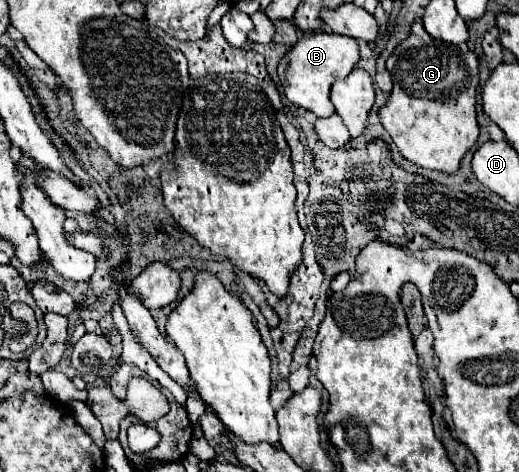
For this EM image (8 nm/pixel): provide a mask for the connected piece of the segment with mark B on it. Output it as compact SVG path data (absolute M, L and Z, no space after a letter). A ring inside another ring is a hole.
M308 33L304 35L278 63L278 77L288 101L312 111L316 117L330 117L336 113L330 101L330 87L334 81L344 79L360 59L358 41L340 37L336 33Z

